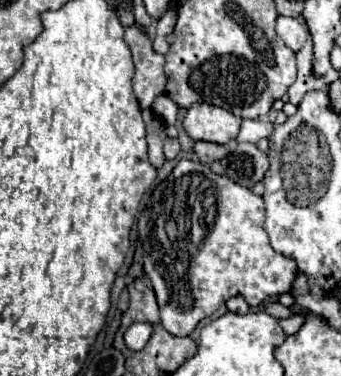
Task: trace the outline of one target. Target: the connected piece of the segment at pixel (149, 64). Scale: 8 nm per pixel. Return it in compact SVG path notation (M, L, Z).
M132 25L124 35L126 45L132 51L132 61L136 67L132 87L134 95L142 109L148 109L158 95L164 93L166 75L164 75L164 57L152 49L150 37L138 27Z

